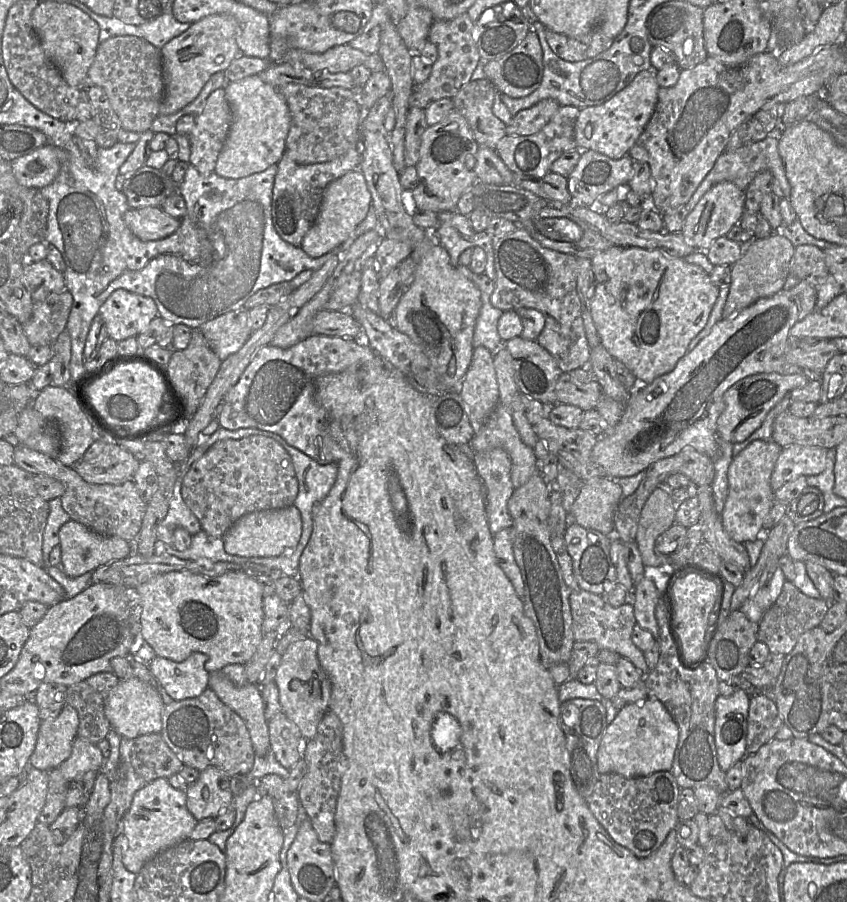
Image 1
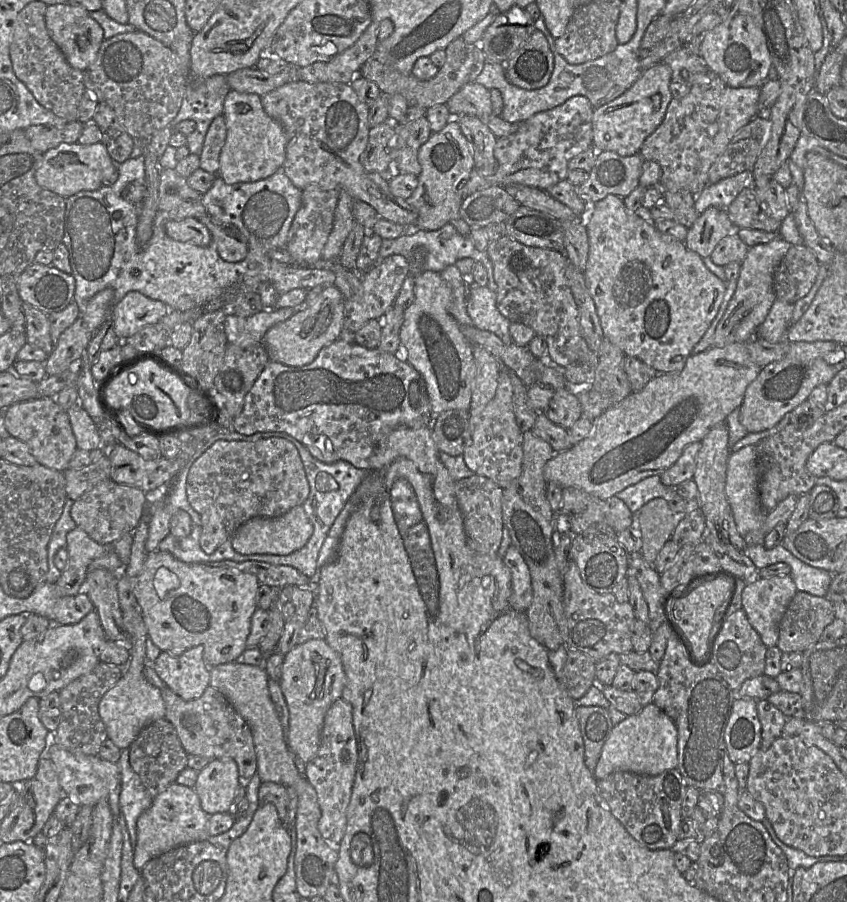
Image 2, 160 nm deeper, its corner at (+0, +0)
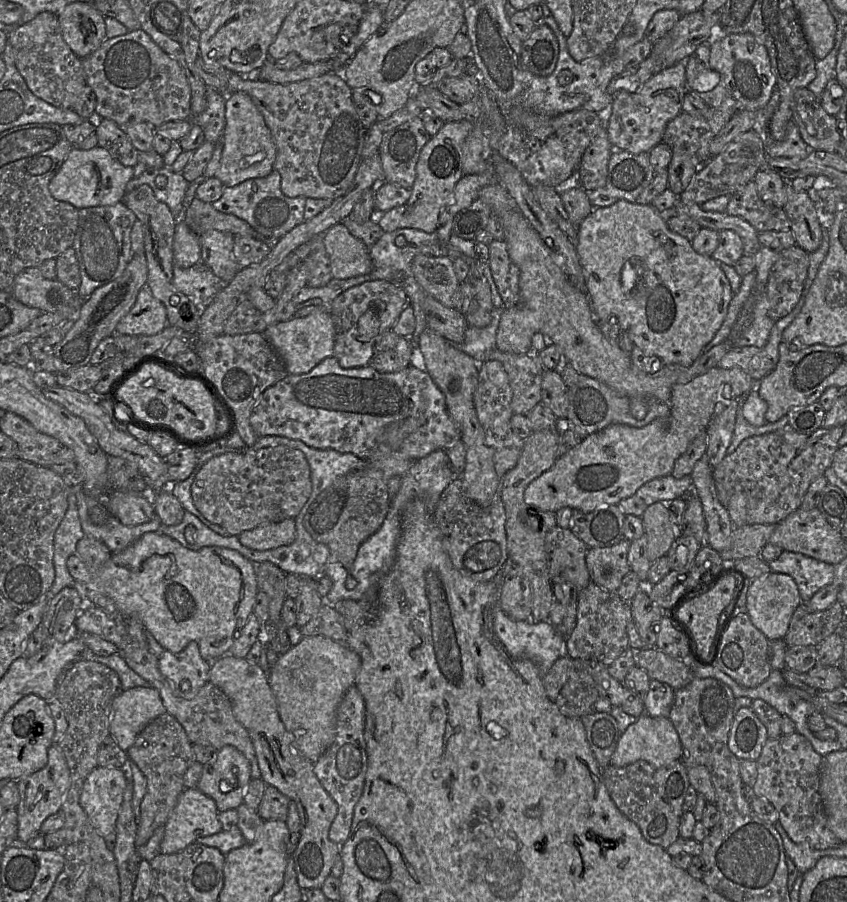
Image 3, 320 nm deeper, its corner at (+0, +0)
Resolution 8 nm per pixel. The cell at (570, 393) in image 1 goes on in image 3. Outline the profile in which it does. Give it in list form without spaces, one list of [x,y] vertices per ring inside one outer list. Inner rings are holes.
[[[495,349],[488,360],[501,362],[508,375],[513,414],[526,415],[541,402],[541,383],[545,368],[537,353],[511,354]]]

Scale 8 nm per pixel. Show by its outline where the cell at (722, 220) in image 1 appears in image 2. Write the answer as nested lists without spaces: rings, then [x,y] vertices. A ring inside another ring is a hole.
[[[709,207],[688,228],[685,244],[702,258],[710,257],[718,243],[735,231],[727,209]]]

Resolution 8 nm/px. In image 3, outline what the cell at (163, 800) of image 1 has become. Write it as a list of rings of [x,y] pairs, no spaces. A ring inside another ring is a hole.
[[[185,789],[163,826],[160,854],[184,850],[199,838],[222,831],[214,800],[198,789]]]

